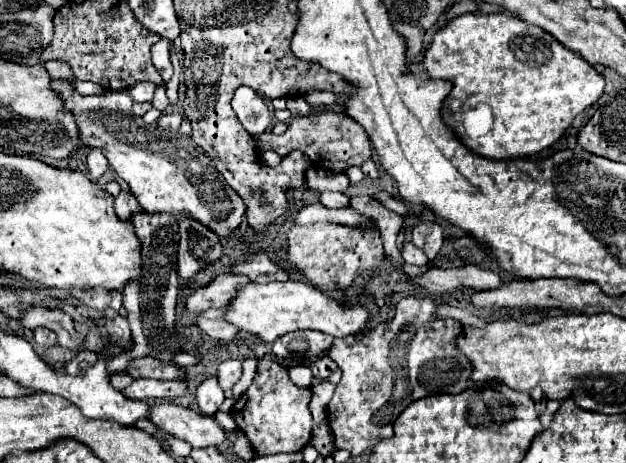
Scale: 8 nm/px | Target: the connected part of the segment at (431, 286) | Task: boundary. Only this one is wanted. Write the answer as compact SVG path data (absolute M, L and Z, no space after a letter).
M460 266L460 268L430 268L426 274L408 278L412 284L418 284L432 294L452 292L456 288L476 288L476 290L490 290L502 284L498 272L482 270L478 266Z

